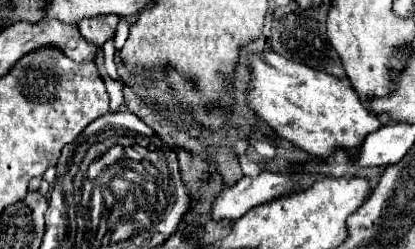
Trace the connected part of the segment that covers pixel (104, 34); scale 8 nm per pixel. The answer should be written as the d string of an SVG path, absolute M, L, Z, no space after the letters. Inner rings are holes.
M98 16L98 18L86 18L82 20L78 26L80 26L80 32L82 36L96 44L96 46L104 46L106 40L114 38L116 34L116 26L118 26L120 18L118 16Z

